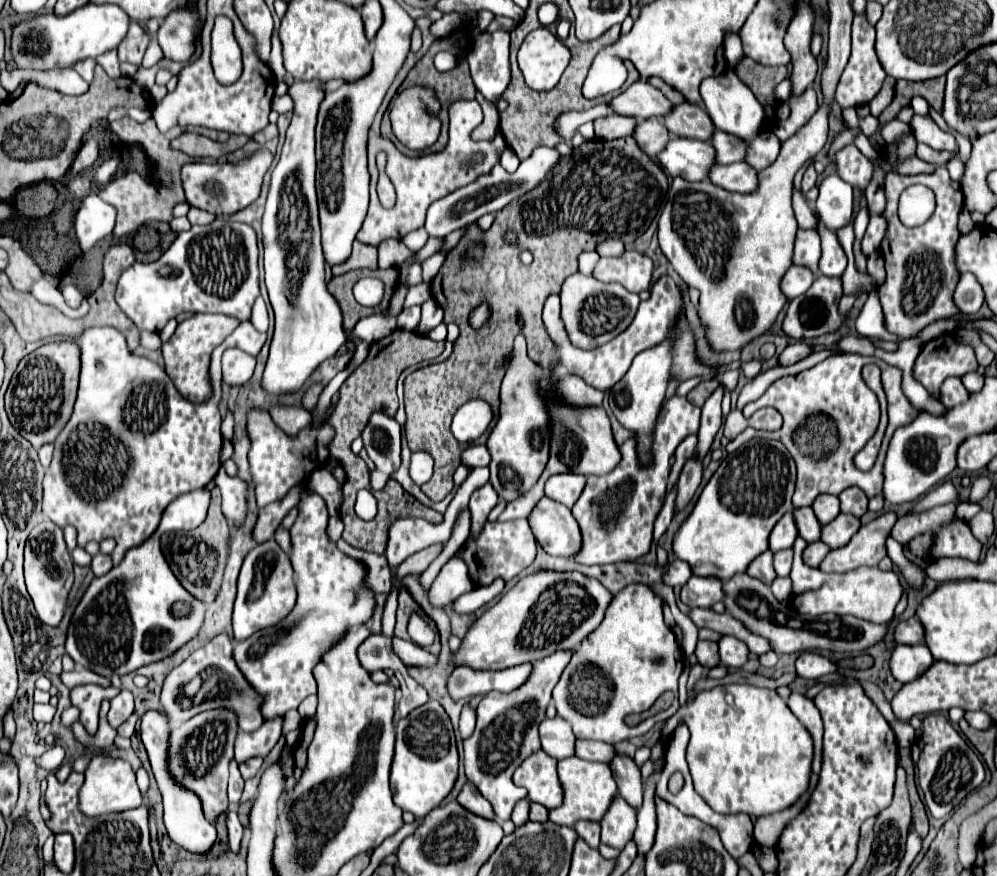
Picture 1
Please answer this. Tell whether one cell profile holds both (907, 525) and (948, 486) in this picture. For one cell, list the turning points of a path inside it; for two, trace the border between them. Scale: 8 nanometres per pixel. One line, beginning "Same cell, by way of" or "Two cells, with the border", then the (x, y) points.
Two cells, with the border (909, 514), (924, 513), (925, 511), (929, 511), (929, 509), (933, 509), (933, 507), (938, 507), (939, 505), (946, 505), (947, 503), (956, 504)

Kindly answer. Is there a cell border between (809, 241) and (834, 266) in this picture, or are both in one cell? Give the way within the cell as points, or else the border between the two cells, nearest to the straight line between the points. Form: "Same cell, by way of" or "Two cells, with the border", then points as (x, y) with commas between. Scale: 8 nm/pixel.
Two cells, with the border (818, 230), (818, 234), (821, 238), (822, 247), (822, 255), (819, 261), (820, 274)

